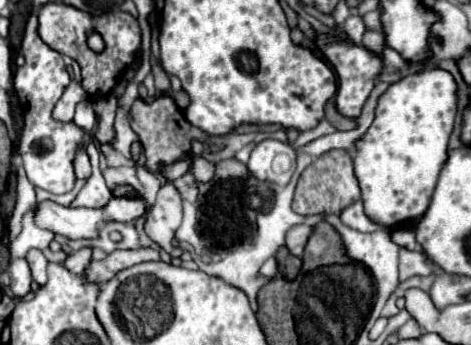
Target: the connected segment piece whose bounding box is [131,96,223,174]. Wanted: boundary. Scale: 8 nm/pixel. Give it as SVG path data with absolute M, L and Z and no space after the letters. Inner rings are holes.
M159 96L153 102L143 102L141 98L137 98L131 106L131 128L143 144L145 168L153 174L161 174L161 168L175 164L177 160L183 160L191 152L191 144L195 140L201 144L209 144L211 152L219 152L223 148L223 144L213 144L205 132L201 132L199 128L185 122L183 112L177 108L177 104L171 96ZM169 116L173 120L169 120Z

